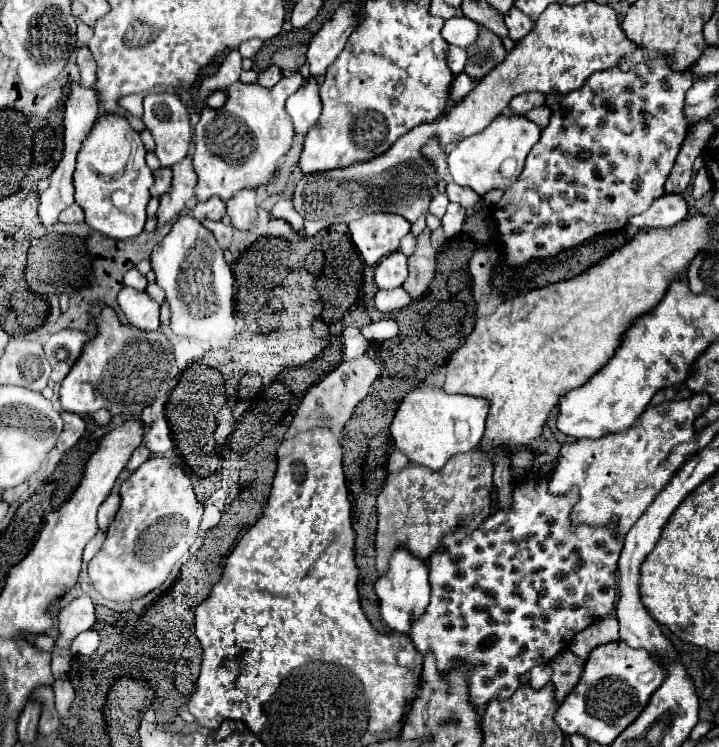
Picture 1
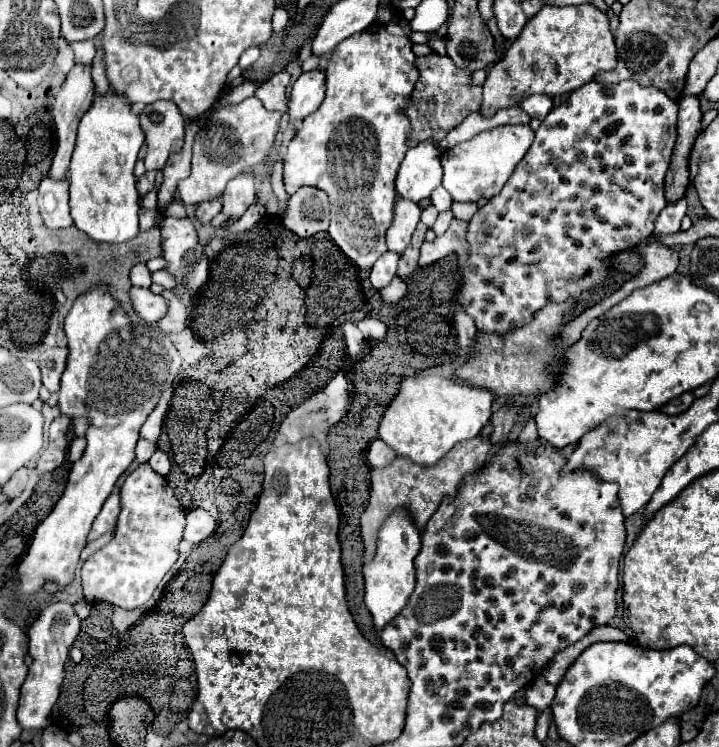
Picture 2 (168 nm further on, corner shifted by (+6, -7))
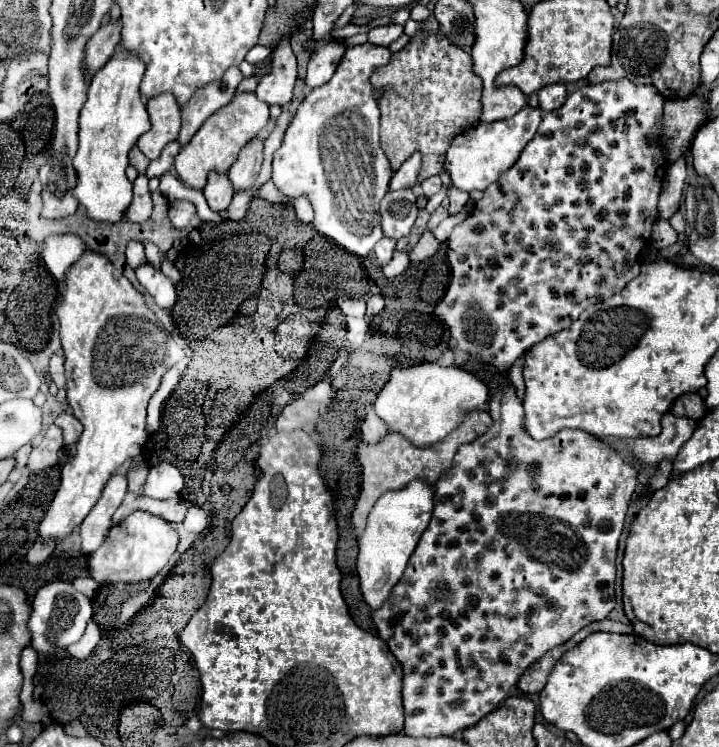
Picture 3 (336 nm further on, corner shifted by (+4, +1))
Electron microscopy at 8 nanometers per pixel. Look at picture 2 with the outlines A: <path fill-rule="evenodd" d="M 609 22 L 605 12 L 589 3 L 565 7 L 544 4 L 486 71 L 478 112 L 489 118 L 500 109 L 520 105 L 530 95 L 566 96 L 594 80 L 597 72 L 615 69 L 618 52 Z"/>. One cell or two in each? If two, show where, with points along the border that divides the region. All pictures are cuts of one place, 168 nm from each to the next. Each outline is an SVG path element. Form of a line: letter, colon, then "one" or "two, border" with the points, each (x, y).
A: one

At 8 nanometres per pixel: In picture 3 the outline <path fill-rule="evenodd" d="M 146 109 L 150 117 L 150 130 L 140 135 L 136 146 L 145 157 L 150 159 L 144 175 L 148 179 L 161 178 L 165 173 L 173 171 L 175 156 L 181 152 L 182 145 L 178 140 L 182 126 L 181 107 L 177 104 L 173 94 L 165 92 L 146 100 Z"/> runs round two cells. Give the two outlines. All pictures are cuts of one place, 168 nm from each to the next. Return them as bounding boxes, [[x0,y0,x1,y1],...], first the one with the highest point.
[[136,93,182,160],[144,140,182,179]]

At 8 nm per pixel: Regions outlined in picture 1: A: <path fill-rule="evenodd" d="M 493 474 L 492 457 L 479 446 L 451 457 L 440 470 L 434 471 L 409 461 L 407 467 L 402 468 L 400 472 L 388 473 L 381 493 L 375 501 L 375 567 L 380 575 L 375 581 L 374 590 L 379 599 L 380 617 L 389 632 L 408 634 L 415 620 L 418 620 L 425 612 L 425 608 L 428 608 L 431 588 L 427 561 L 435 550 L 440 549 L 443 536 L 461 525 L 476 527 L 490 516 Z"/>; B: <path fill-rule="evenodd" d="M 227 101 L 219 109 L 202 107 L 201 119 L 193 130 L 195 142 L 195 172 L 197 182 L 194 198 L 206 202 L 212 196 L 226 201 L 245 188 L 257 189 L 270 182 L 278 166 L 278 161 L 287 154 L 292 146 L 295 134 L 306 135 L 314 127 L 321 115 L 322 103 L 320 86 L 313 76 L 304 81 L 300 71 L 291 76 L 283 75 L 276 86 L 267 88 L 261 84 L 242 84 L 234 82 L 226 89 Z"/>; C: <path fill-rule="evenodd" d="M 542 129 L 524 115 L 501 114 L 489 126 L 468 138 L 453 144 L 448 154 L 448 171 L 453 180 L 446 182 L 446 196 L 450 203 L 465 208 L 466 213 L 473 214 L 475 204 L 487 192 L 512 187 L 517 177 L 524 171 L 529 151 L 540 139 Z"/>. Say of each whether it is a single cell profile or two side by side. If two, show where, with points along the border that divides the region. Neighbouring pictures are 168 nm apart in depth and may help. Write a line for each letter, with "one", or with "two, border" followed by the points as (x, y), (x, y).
A: two, border (426, 562), (413, 555), (402, 544), (390, 554), (388, 566), (381, 575)
B: two, border (303, 80), (285, 102), (286, 111), (296, 133)
C: two, border (452, 180), (459, 185), (468, 187), (480, 196)

